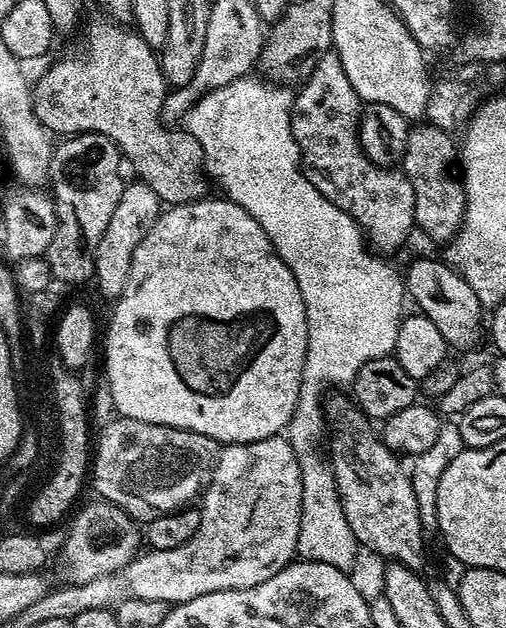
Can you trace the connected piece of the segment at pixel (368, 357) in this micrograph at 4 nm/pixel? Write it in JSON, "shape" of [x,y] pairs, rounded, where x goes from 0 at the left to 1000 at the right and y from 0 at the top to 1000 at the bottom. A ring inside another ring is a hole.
{"shape":[[[486,121],[435,137],[429,143],[415,143],[411,150],[399,150],[366,183],[362,201],[389,223],[407,279],[427,295],[429,290],[437,295],[435,307],[443,314],[472,325],[472,331],[480,331],[488,344],[504,344],[512,363],[520,363],[528,382],[536,382],[559,420],[575,427],[583,452],[591,452],[599,490],[607,497],[607,567],[591,637],[567,680],[575,720],[583,720],[591,732],[599,771],[587,889],[654,898],[654,904],[688,911],[702,896],[708,868],[702,847],[694,847],[694,834],[686,834],[686,822],[674,807],[670,777],[652,731],[636,715],[646,691],[646,672],[638,664],[638,642],[646,634],[640,621],[688,616],[733,573],[767,570],[777,564],[781,535],[789,535],[792,510],[802,498],[800,446],[794,432],[785,432],[769,419],[775,416],[733,396],[711,360],[694,350],[694,344],[654,325],[654,318],[646,318],[646,312],[638,312],[638,306],[630,306],[630,299],[623,299],[623,293],[607,287],[603,272],[595,268],[595,237],[591,229],[583,229],[583,217],[575,210],[581,145],[561,135],[534,134],[514,123],[500,123]]]}

